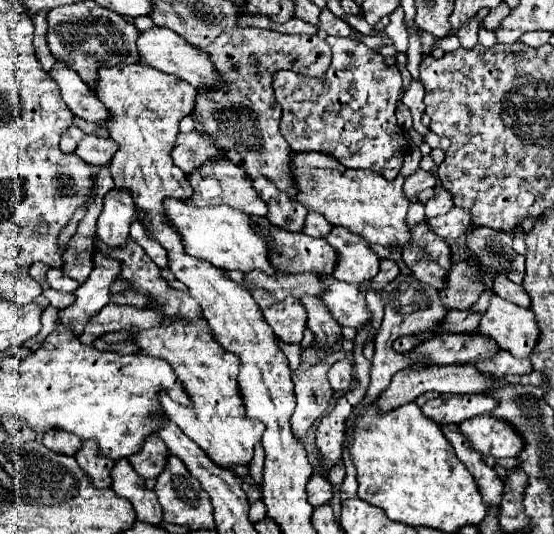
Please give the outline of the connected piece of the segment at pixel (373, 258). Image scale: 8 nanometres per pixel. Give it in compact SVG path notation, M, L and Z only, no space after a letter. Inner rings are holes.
M334 226L326 236L326 242L338 254L332 272L334 278L348 284L360 284L364 280L372 280L378 274L380 258L362 238L354 238L354 234L342 226Z

